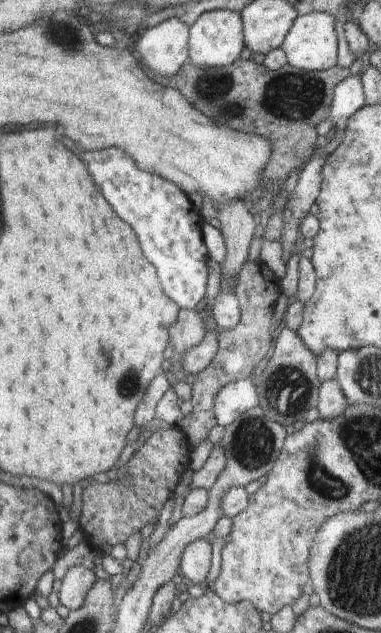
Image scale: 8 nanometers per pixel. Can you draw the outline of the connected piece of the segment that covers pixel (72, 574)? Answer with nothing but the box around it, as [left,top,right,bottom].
[58,565,96,610]

